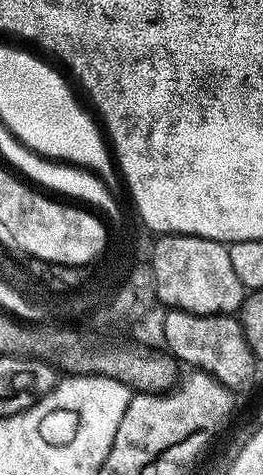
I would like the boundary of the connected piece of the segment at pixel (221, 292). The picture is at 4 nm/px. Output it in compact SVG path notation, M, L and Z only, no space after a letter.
M167 234L158 237L154 244L157 248L156 301L162 307L175 310L186 310L188 314L232 314L236 315L245 299L246 289L239 284L239 276L235 276L235 268L231 268L229 247L224 242L216 242L210 238L201 238L197 234Z

